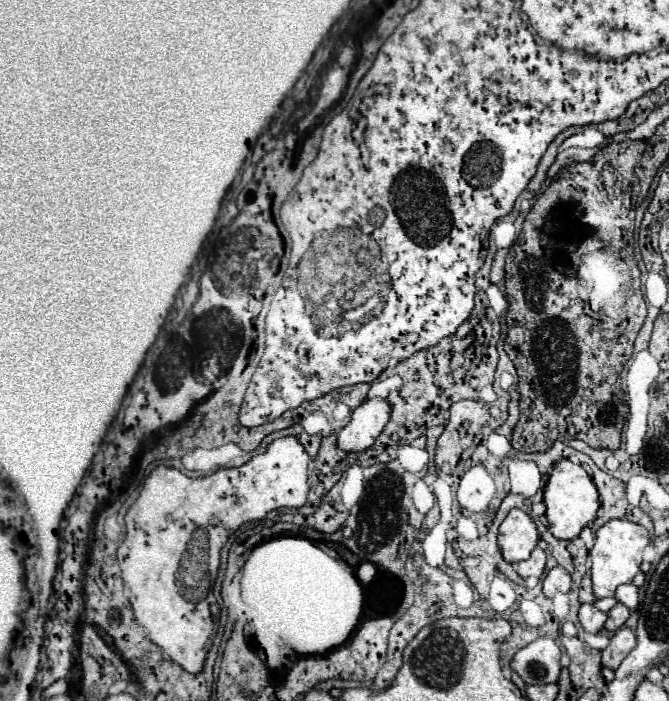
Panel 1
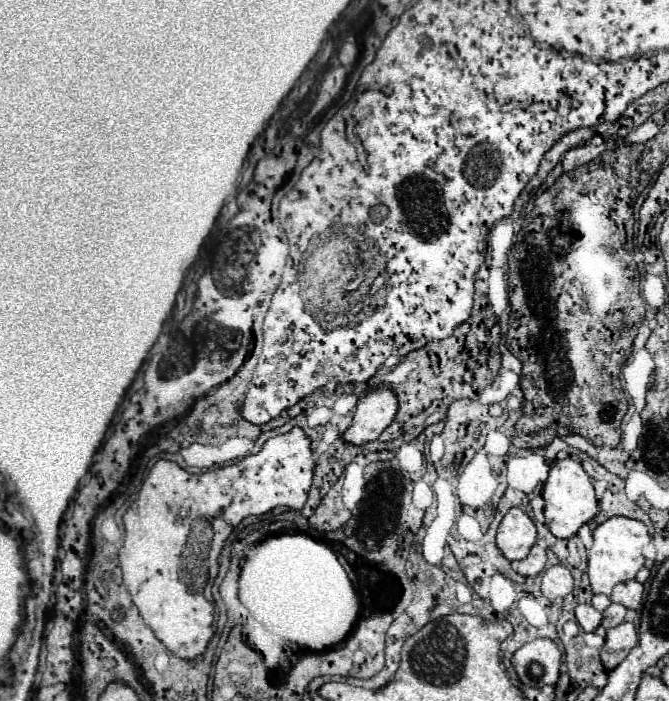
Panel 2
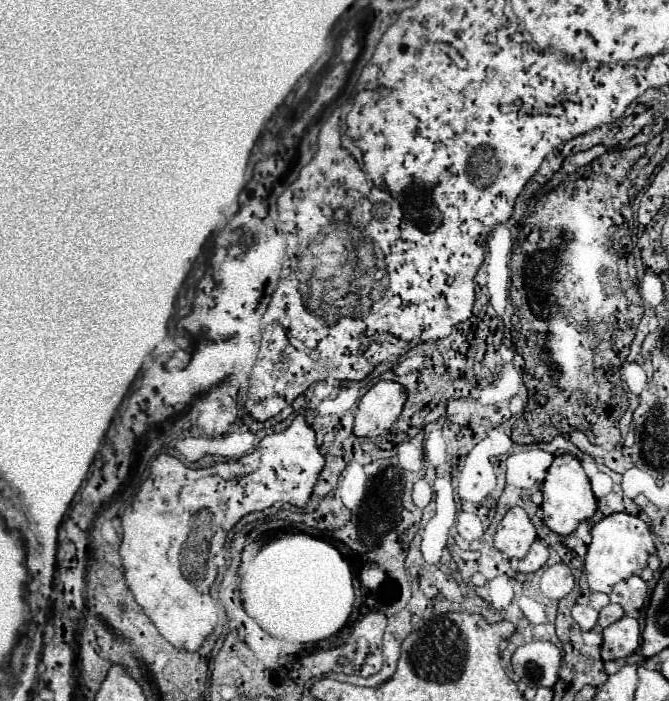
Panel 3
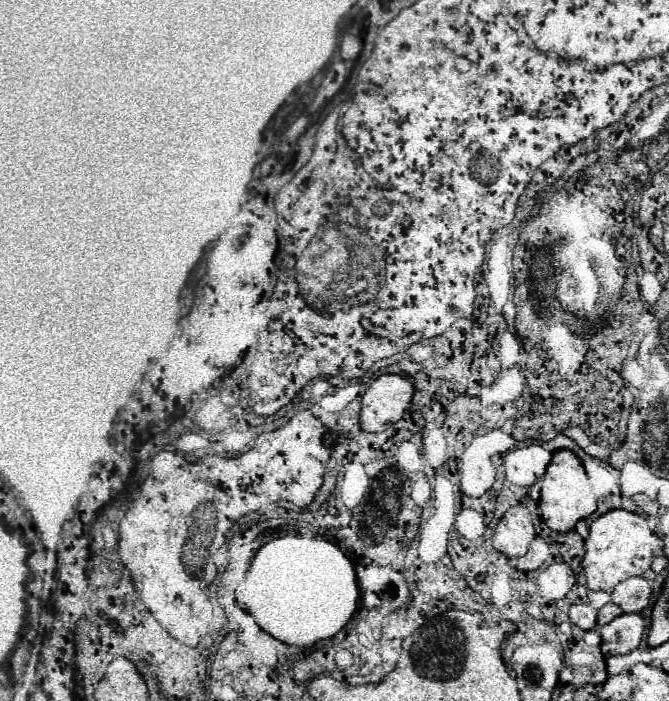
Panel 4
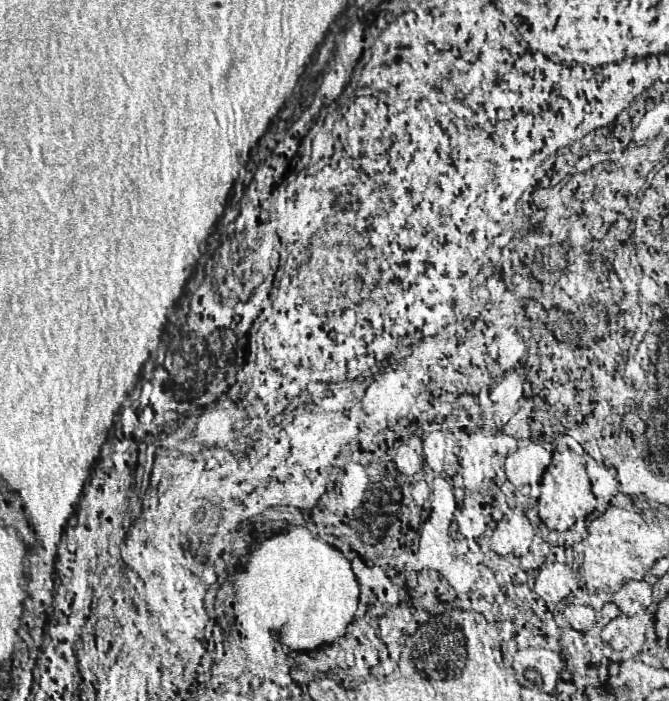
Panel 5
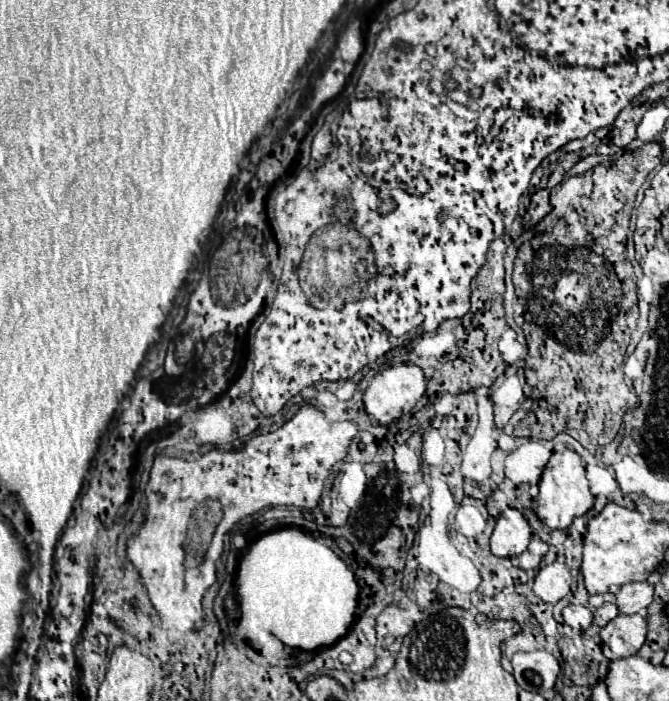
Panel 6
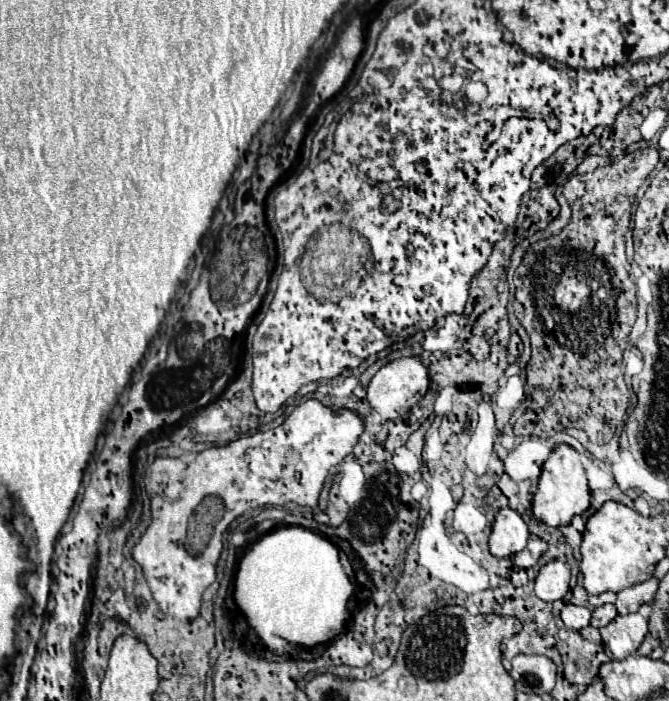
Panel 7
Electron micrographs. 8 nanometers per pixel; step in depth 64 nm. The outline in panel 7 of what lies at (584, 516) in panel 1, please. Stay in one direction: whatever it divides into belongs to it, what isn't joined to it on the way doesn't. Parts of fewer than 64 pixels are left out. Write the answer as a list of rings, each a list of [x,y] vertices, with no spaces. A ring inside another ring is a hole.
[[[560,444],[552,450],[550,458],[542,466],[538,490],[534,492],[532,498],[532,514],[536,520],[544,522],[546,526],[560,528],[570,524],[572,516],[586,512],[588,506],[590,506],[590,488],[586,482],[584,466],[580,462],[580,454],[572,446]]]

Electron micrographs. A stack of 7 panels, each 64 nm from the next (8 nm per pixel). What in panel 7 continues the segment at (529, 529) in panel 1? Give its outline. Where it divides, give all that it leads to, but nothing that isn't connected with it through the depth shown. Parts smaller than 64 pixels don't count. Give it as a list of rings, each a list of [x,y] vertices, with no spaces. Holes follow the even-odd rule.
[[[502,508],[502,510],[498,510],[498,514],[494,518],[492,532],[488,538],[490,552],[496,558],[508,558],[526,548],[528,536],[530,536],[528,526],[520,518],[520,514],[510,508]]]

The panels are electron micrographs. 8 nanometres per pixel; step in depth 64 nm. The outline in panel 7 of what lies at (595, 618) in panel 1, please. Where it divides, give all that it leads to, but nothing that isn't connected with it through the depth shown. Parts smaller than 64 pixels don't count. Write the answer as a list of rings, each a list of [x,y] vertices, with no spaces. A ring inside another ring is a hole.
[[[566,604],[562,608],[562,622],[570,630],[582,630],[590,624],[590,610],[586,606],[576,606],[576,604]]]

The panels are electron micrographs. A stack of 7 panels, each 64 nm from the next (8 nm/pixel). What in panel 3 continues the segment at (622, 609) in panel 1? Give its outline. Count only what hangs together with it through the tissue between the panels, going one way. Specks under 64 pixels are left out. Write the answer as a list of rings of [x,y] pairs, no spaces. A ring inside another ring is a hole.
[[[608,604],[608,606],[604,606],[604,608],[600,610],[600,620],[598,620],[598,624],[600,624],[602,628],[606,628],[606,626],[614,624],[616,620],[620,620],[622,616],[624,616],[624,610],[622,610],[620,604]]]

